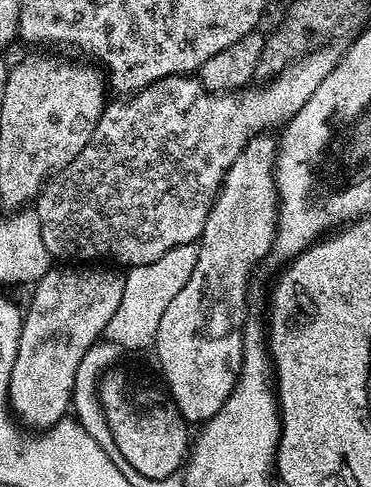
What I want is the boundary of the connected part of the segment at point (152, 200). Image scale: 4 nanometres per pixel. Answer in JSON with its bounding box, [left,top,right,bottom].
[35,44,342,268]

